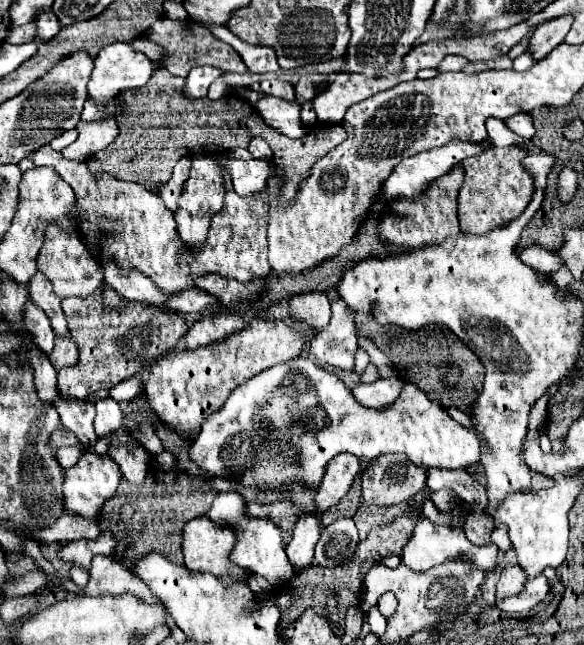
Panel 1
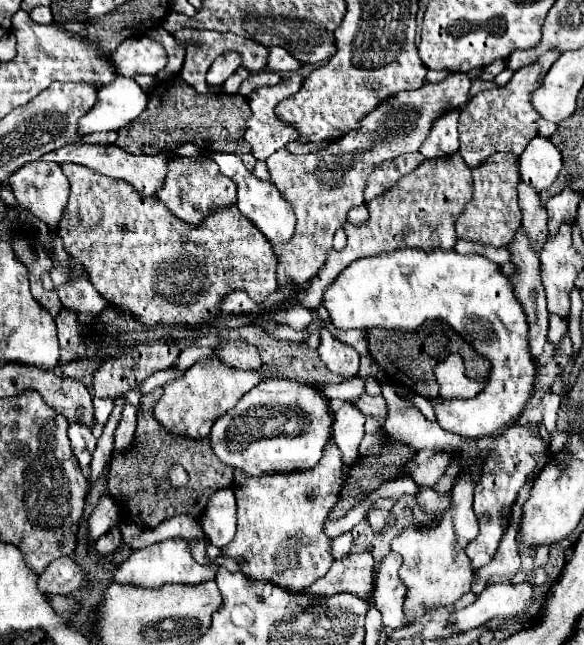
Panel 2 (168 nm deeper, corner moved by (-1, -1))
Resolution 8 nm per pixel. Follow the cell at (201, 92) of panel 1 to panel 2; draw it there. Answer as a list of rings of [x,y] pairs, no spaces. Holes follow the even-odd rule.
[[[226,51],[222,53],[206,73],[206,81],[210,85],[222,85],[238,67],[242,65],[242,57],[236,51]]]

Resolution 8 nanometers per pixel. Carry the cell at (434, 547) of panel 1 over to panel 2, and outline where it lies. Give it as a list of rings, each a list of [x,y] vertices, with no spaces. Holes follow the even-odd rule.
[[[420,487],[420,493],[416,497],[418,497],[420,507],[432,513],[434,517],[442,515],[442,511],[446,511],[446,507],[450,505],[450,493],[438,495],[432,487]]]

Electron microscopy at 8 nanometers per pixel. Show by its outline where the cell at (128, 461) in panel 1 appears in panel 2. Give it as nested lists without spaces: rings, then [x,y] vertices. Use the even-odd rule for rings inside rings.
[[[126,403],[124,411],[122,411],[122,419],[120,425],[114,433],[114,455],[116,453],[124,453],[132,447],[134,443],[134,431],[136,431],[136,405]]]

